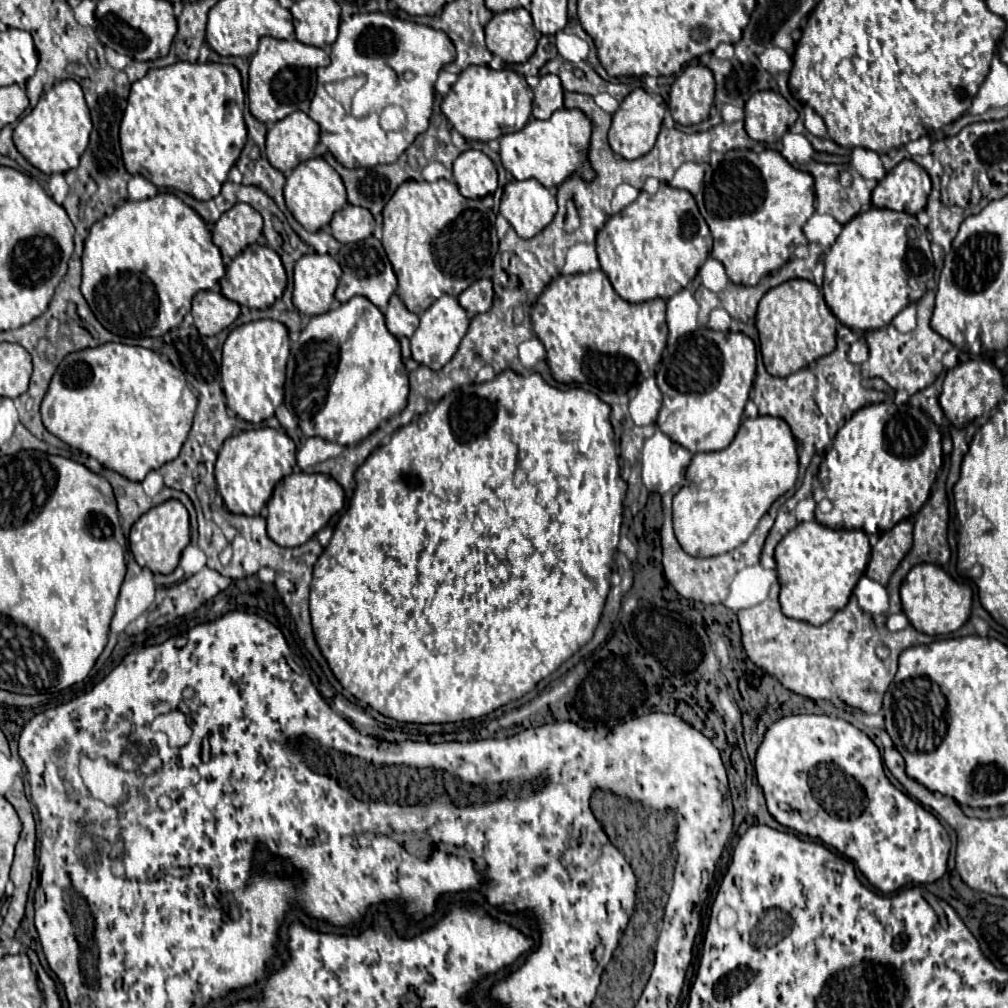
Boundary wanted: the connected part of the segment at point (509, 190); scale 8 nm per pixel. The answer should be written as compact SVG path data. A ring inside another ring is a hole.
M534 178L510 182L504 188L500 214L520 238L532 238L546 228L556 214L556 198Z

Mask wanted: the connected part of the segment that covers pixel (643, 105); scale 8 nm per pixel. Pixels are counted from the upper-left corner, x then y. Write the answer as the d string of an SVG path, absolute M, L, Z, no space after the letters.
M644 88L632 90L622 100L620 108L612 116L612 126L610 126L610 132L608 132L608 142L610 142L612 150L626 160L636 160L636 158L646 156L656 144L656 138L658 138L660 128L662 128L664 114L666 114L666 102L660 94L646 92Z

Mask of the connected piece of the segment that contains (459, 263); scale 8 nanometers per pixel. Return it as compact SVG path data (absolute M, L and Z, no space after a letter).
M450 180L404 182L384 206L382 246L398 278L396 294L414 314L424 312L440 294L458 296L480 278L492 276L494 212L482 200L464 198Z

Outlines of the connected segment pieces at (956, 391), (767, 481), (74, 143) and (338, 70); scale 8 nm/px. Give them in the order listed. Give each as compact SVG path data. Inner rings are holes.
M982 358L971 359L968 362L959 362L956 368L946 372L940 406L946 414L946 418L956 426L962 428L968 422L972 422L978 416L991 417L997 410L1006 392L1001 371L994 366L993 362L982 360ZM986 378L988 380L986 380ZM1002 382L1002 384L1000 384Z
M756 416L744 418L740 430L726 450L694 454L686 470L688 486L674 496L674 532L682 550L690 556L716 556L738 548L758 526L758 520L768 512L776 498L788 492L798 478L796 440L790 426L782 418Z
M62 80L44 92L38 106L26 114L14 128L14 144L18 152L44 174L68 172L78 166L80 156L89 144L92 120L84 100L84 92L76 80Z
M380 12L356 14L350 20L340 22L340 34L330 52L332 62L318 70L318 86L308 112L308 116L320 124L320 142L338 162L342 162L342 166L354 168L396 162L414 138L428 128L434 102L434 82L442 66L454 62L454 58L456 50L446 32L430 26ZM352 76L364 76L366 84L356 94L354 112L346 112L324 92L324 86ZM388 104L402 106L408 114L392 128L392 132L384 132L378 124L378 116Z

